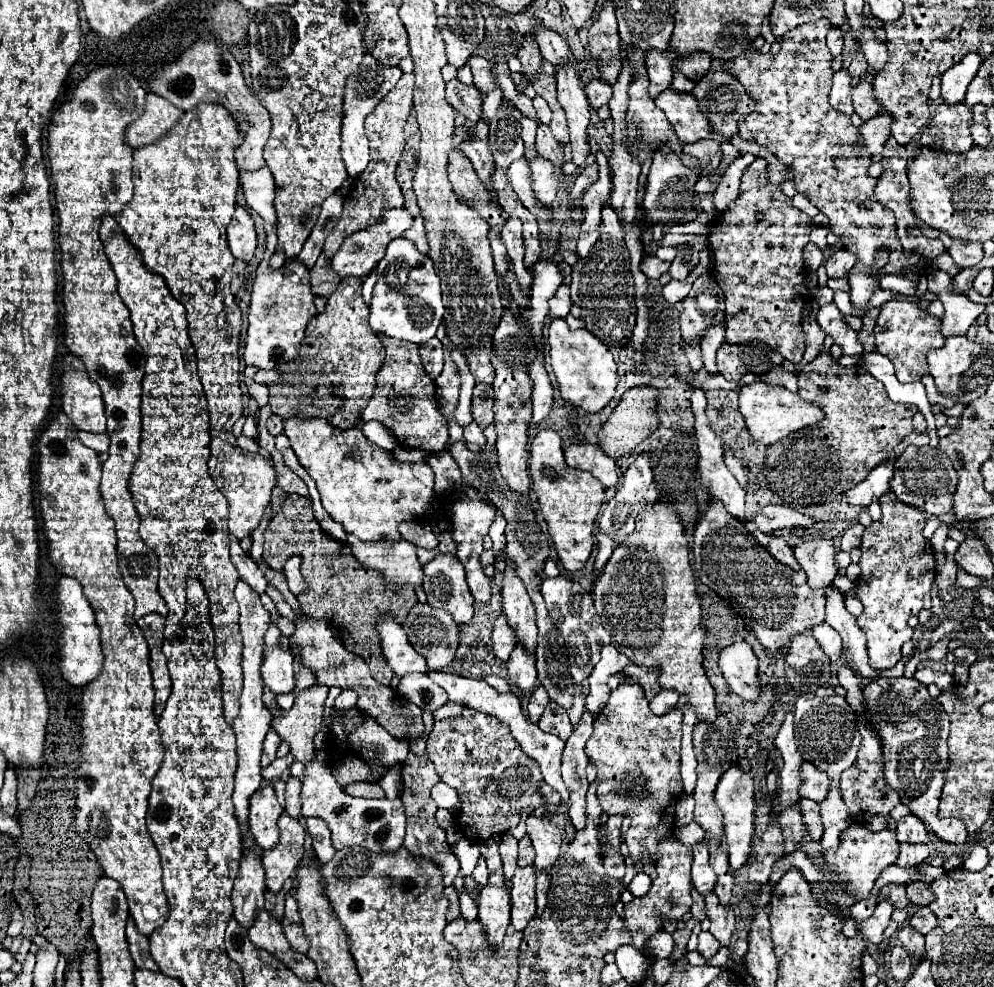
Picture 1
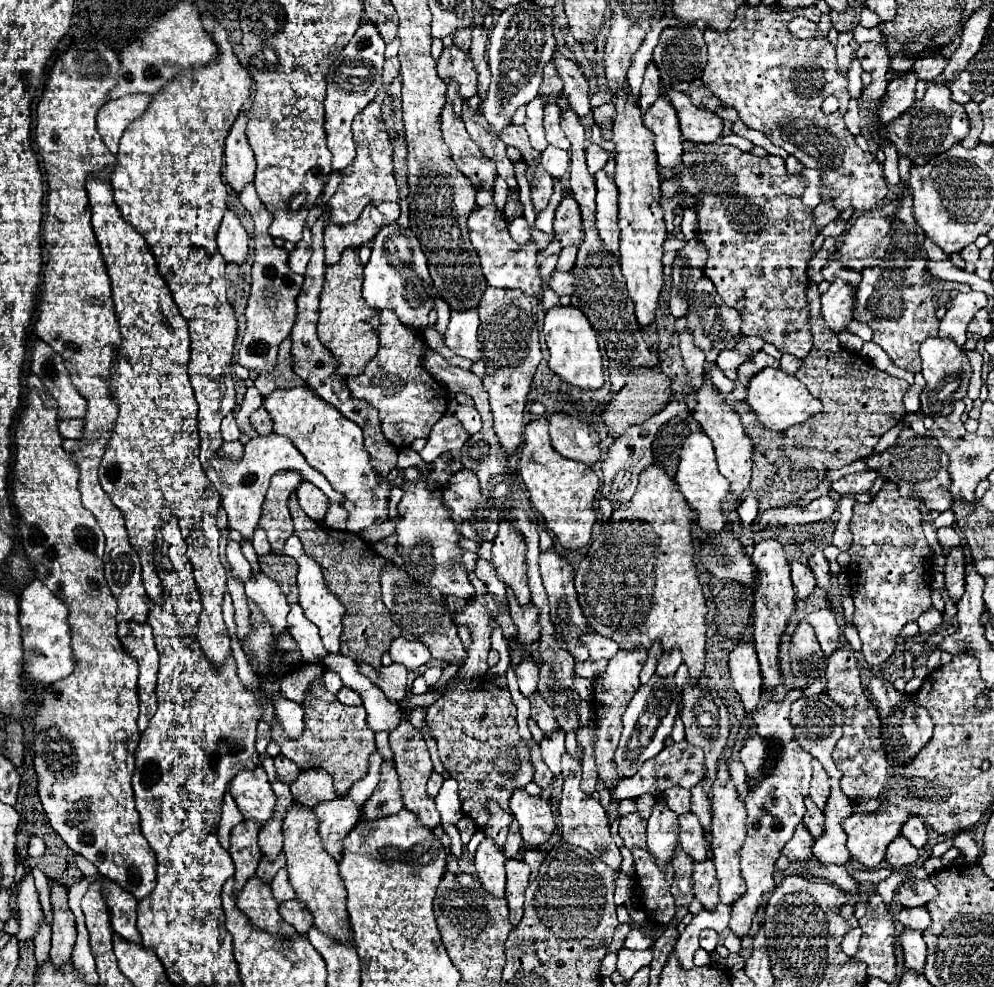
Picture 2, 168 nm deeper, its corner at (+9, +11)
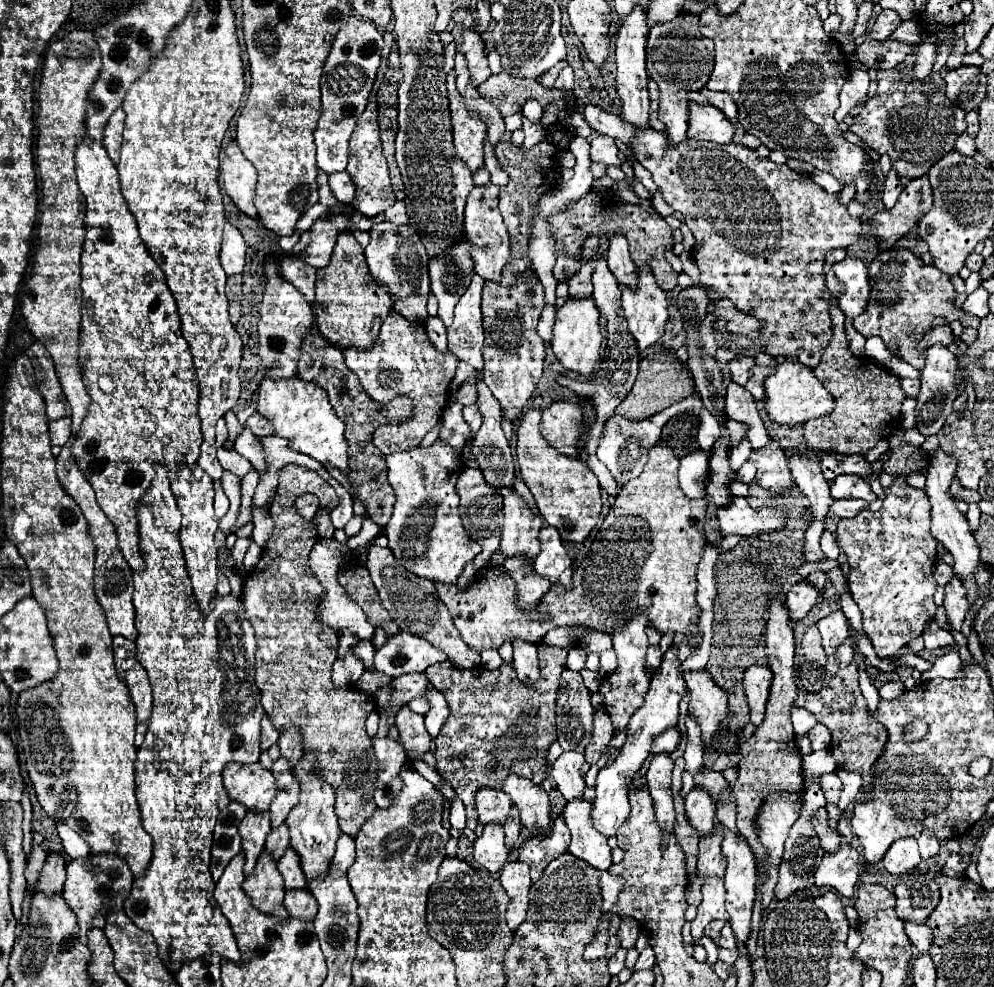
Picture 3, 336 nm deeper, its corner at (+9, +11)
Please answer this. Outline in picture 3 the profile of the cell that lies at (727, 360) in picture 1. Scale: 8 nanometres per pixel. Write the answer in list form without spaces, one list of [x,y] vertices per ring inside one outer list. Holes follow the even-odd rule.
[[[738,356],[734,360],[728,362],[728,368],[730,368],[730,376],[732,376],[732,382],[744,386],[746,380],[750,378],[750,368],[754,366],[754,358],[752,356]]]

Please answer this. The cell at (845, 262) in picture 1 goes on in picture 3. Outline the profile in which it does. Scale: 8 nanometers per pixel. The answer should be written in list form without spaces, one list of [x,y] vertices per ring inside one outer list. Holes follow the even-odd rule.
[[[926,176],[910,180],[902,190],[896,206],[892,210],[882,210],[868,222],[872,240],[894,246],[902,236],[906,236],[918,222],[918,218],[932,206],[932,188]]]

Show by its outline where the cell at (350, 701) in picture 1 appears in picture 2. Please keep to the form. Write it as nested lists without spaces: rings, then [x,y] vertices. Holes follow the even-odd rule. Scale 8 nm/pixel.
[[[344,686],[336,696],[338,696],[338,700],[340,700],[342,704],[354,704],[354,706],[360,706],[360,704],[362,704],[362,698],[360,698],[354,690],[350,690],[350,688],[346,688],[346,686]]]

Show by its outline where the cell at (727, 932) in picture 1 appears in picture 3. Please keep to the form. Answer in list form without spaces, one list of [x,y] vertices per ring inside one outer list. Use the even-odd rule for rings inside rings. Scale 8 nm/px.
[[[716,826],[706,840],[700,840],[700,852],[698,852],[698,876],[702,880],[708,878],[722,878],[726,870],[726,860],[720,850],[722,842],[722,828]]]

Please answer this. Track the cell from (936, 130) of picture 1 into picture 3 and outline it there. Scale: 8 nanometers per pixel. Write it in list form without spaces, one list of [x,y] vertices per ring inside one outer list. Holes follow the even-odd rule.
[[[878,70],[878,94],[856,110],[850,130],[878,154],[888,154],[900,178],[924,176],[932,164],[954,150],[954,140],[966,130],[966,112],[948,100],[942,86],[940,76],[910,82],[894,80],[892,70]]]

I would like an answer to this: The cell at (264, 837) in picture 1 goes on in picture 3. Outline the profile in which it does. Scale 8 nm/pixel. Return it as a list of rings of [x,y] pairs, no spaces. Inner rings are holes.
[[[260,762],[248,766],[228,764],[222,778],[230,800],[244,804],[246,810],[256,814],[266,812],[276,796],[274,776],[270,770],[262,768]]]

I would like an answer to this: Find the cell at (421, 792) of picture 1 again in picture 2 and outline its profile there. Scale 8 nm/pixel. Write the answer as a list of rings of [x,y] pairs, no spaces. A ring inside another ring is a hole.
[[[406,710],[402,712],[398,728],[394,728],[390,732],[390,748],[394,752],[394,762],[396,762],[396,770],[398,770],[398,778],[400,778],[400,786],[402,786],[404,806],[408,810],[412,810],[424,824],[434,828],[440,822],[440,814],[436,810],[434,798],[428,796],[428,792],[426,792],[426,782],[428,782],[430,772],[432,772],[432,760],[430,760],[430,754],[426,750],[426,742],[422,738],[422,732],[408,722]]]

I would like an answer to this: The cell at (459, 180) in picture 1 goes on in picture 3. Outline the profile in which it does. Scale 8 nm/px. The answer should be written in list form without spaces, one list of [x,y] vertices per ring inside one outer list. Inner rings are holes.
[[[454,72],[448,74],[448,100],[450,100],[450,114],[452,114],[452,136],[454,136],[454,148],[456,156],[462,158],[462,162],[476,172],[484,166],[484,140],[486,140],[486,128],[482,128],[480,120],[474,120],[470,112],[466,112],[466,106],[462,104],[462,96],[456,90],[456,76]]]

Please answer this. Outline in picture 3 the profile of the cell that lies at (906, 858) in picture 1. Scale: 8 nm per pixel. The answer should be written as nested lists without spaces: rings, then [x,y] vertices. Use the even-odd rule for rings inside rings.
[[[900,838],[888,848],[886,856],[882,858],[882,864],[890,874],[904,874],[916,868],[920,860],[922,858],[918,852],[916,838]]]

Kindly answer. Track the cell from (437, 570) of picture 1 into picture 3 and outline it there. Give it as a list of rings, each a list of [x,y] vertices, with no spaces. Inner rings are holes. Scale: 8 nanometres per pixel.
[[[436,440],[428,450],[416,448],[408,452],[394,452],[386,456],[386,466],[388,466],[388,482],[394,488],[396,494],[396,504],[390,522],[384,528],[384,534],[390,540],[390,550],[394,552],[396,560],[408,570],[414,572],[416,576],[428,578],[432,582],[440,584],[456,584],[456,580],[462,576],[464,566],[474,560],[474,556],[480,552],[480,546],[472,542],[458,516],[458,494],[454,490],[456,478],[460,472],[460,454],[450,448],[446,442]]]

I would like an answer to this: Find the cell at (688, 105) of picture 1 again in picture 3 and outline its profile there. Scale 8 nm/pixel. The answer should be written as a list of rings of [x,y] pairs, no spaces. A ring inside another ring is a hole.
[[[690,102],[690,120],[688,120],[688,138],[694,140],[710,140],[718,144],[732,142],[734,126],[726,120],[726,116],[710,106]]]

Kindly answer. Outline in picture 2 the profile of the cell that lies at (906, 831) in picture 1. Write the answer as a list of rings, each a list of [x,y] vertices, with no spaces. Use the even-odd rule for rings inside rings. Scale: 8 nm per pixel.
[[[912,816],[912,818],[904,824],[904,828],[902,828],[902,836],[908,838],[916,848],[922,848],[922,846],[928,842],[926,828],[924,828],[924,824],[920,822],[920,818],[916,818],[916,816]]]

